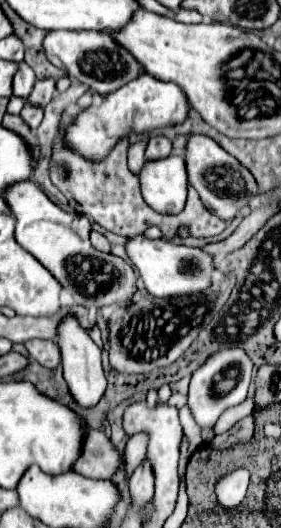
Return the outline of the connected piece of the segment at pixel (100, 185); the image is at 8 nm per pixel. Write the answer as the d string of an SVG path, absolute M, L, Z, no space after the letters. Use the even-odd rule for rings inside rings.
M66 112L62 114L62 124L60 124L60 134L58 138L52 142L52 154L50 154L50 180L52 184L68 198L68 204L72 210L84 214L84 216L92 216L94 222L98 222L104 230L110 230L114 234L120 236L128 236L128 234L142 234L146 228L150 226L158 226L164 232L164 238L174 238L176 230L186 224L190 226L192 236L196 238L212 238L218 236L228 222L216 218L210 210L206 210L196 194L196 190L192 190L192 186L188 186L188 198L186 198L186 206L180 214L176 216L162 216L158 212L154 212L144 200L142 194L138 192L138 178L136 174L130 172L128 162L126 162L126 154L128 154L128 146L130 146L130 138L122 138L118 140L114 146L114 150L110 150L108 158L102 158L100 162L92 162L86 160L84 156L80 156L78 152L74 152L68 142L66 142L66 128L74 122L74 116L68 116Z

